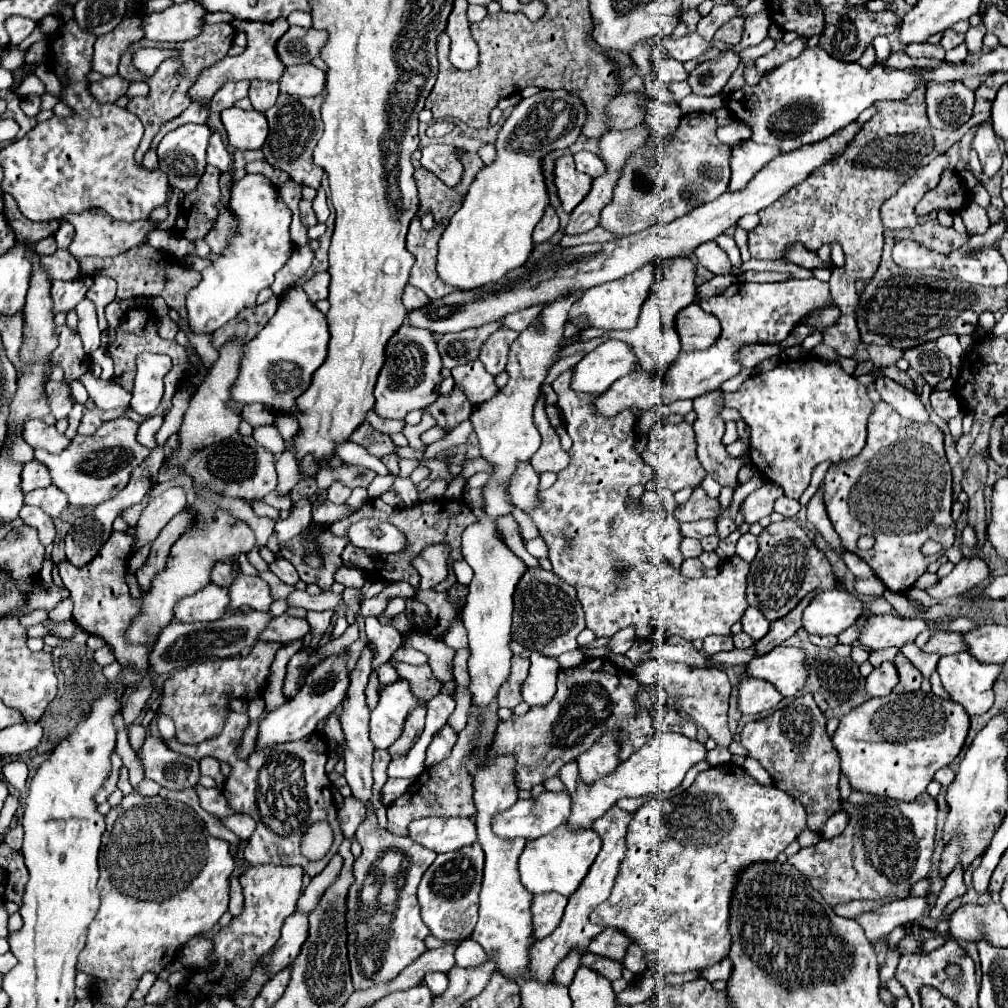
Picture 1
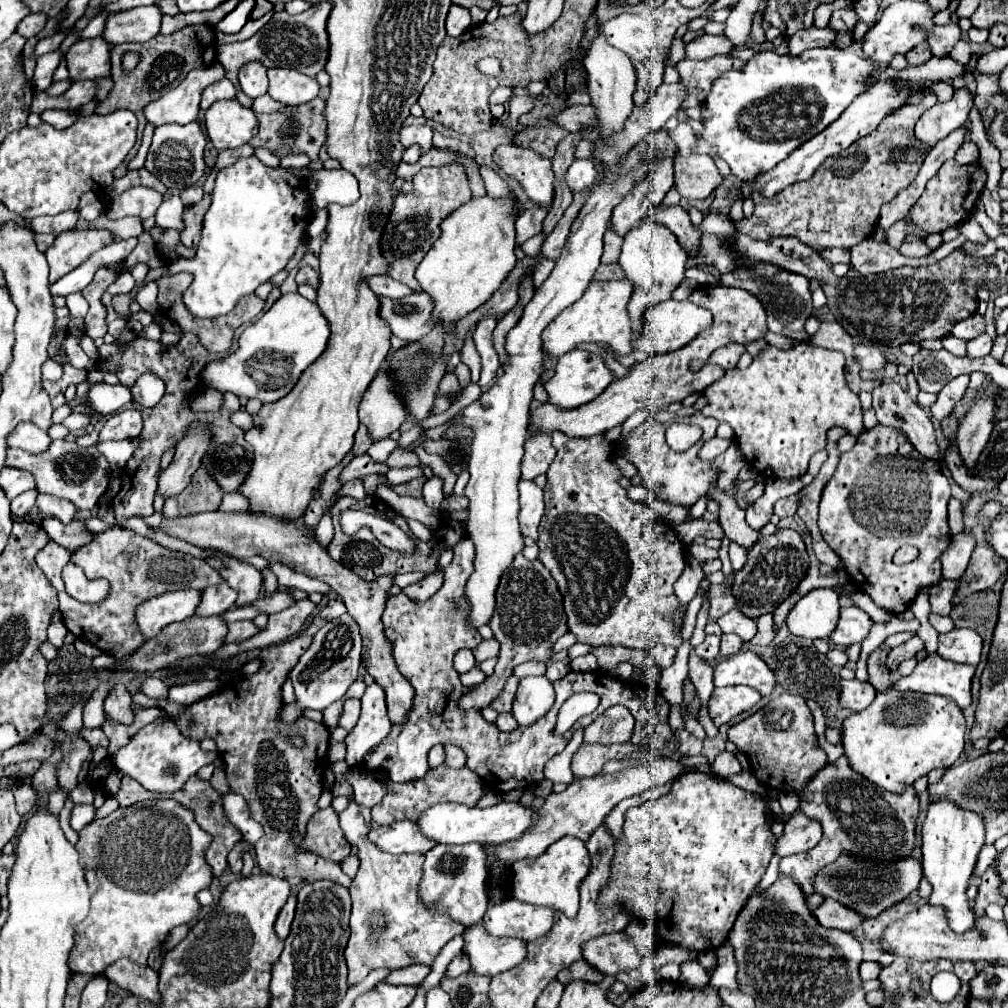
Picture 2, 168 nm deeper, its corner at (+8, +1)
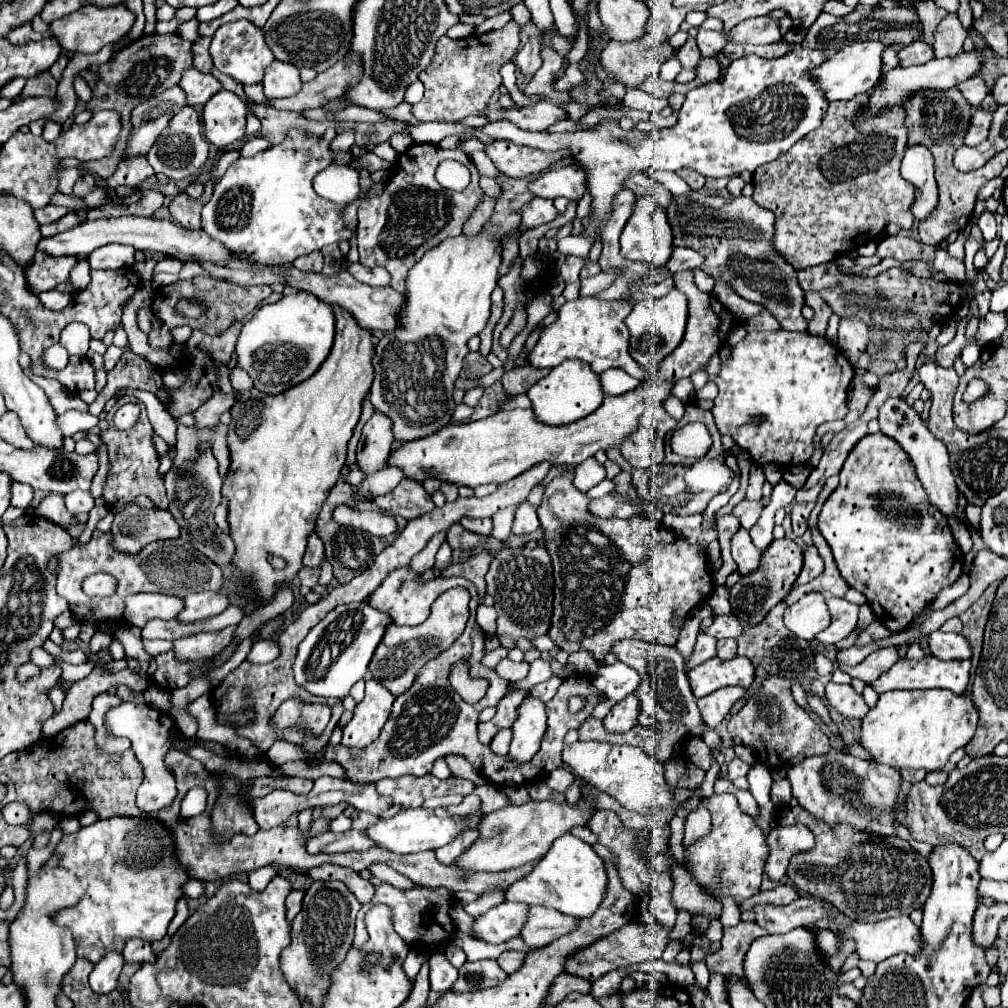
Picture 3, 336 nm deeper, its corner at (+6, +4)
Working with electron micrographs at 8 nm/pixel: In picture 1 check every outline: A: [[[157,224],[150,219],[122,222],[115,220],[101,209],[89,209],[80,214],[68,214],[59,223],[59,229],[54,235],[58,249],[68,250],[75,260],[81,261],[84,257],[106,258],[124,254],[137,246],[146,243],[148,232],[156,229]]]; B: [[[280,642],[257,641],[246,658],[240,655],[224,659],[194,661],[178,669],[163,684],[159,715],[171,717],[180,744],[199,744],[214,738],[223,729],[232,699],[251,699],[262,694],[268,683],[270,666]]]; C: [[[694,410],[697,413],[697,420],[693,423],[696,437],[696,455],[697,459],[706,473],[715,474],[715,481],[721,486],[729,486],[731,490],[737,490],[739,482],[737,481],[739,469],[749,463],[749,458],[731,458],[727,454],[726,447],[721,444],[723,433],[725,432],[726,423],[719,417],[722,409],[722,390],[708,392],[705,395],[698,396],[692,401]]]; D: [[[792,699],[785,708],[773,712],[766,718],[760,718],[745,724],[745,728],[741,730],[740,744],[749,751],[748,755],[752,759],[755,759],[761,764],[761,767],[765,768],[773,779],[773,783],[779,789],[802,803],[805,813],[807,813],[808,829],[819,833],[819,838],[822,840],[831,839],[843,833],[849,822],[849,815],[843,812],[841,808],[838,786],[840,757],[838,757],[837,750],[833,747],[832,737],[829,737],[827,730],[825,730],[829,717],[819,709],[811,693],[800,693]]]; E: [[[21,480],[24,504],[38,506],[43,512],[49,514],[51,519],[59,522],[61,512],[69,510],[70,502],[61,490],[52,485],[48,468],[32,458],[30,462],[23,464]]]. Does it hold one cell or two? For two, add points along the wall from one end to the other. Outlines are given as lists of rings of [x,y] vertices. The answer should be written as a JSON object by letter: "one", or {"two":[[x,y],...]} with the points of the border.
{"A":{"two":[[63,219],[74,230],[68,249]]},"B":"one","C":"one","D":{"two":[[841,811],[833,813],[819,829],[819,833]]},"E":{"two":[[51,485],[37,489],[24,493]]}}

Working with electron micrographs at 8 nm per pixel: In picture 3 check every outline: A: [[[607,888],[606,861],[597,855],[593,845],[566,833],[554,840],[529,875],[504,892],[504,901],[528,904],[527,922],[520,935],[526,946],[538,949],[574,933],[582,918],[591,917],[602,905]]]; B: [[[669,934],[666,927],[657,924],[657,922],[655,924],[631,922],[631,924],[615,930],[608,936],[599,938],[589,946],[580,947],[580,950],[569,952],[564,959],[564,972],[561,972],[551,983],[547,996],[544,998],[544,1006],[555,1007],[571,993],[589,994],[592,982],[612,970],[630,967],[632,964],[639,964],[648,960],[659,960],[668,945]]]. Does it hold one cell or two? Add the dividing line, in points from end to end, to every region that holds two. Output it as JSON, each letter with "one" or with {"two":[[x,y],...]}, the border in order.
{"A":{"two":[[528,905],[545,905],[567,915],[581,918]]},"B":{"two":[[563,972],[582,977],[591,982]]}}

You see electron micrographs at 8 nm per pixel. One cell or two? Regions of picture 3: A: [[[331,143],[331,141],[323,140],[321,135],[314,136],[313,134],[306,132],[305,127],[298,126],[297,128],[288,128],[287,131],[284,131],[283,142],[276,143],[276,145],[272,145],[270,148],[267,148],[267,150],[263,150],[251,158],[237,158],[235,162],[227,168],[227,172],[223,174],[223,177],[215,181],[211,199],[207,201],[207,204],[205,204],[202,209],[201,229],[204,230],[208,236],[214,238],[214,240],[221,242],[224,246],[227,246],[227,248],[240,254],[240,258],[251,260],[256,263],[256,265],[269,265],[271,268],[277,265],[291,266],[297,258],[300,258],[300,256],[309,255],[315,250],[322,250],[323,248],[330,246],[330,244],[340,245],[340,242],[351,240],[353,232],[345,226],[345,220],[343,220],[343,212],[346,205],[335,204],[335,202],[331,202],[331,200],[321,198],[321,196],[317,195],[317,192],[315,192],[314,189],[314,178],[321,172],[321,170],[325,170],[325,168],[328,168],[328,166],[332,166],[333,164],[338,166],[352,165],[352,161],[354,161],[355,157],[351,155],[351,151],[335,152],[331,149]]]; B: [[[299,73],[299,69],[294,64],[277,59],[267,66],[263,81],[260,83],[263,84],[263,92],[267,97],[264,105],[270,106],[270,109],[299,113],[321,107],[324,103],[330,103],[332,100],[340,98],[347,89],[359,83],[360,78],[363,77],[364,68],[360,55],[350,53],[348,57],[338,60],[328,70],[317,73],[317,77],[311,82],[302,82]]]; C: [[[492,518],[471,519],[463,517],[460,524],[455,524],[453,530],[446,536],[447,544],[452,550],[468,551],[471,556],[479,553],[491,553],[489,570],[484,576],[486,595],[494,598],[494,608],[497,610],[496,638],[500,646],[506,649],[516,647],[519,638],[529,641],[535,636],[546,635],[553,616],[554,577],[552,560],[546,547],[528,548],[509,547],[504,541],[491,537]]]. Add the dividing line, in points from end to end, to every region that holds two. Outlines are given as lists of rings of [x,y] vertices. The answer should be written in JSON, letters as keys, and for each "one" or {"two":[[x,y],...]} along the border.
{"A":"one","B":{"two":[[304,83],[297,93],[286,97],[267,99]]},"C":{"two":[[460,525],[470,531],[490,535]]}}

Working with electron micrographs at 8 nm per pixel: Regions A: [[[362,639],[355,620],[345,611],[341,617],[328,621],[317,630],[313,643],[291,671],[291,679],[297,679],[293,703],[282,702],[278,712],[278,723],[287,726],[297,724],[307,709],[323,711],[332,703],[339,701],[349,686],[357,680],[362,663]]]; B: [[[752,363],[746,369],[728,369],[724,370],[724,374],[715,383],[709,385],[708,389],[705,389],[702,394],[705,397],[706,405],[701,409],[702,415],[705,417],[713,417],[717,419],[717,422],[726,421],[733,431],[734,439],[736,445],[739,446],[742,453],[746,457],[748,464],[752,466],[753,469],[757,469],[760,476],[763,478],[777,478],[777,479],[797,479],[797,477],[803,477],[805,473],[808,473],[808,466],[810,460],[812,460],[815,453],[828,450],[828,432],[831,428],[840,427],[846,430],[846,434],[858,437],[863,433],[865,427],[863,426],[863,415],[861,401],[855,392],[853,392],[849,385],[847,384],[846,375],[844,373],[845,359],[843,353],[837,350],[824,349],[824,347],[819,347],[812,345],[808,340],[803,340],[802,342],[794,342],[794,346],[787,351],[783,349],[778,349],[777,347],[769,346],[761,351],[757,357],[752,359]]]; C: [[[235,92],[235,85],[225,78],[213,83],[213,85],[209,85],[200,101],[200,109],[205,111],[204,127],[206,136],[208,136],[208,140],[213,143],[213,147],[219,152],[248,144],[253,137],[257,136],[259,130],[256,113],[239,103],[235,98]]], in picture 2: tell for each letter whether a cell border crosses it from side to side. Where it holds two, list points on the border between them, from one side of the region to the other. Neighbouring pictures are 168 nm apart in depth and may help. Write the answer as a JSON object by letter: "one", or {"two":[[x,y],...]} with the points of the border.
{"A":"one","B":"one","C":{"two":[[235,99],[216,100],[205,111]]}}

